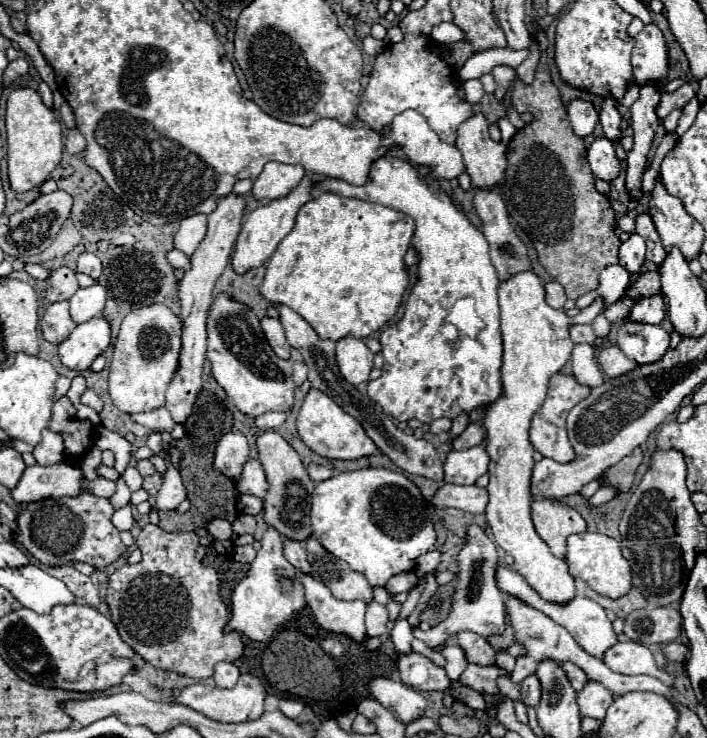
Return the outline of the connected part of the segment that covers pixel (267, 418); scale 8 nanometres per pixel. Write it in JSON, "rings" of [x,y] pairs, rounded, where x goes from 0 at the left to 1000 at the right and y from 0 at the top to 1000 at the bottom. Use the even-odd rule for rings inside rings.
{"rings":[[[379,557],[379,560],[368,562],[368,565],[362,565],[362,576],[368,581],[393,581],[405,570],[405,565],[407,562],[402,557]]]}

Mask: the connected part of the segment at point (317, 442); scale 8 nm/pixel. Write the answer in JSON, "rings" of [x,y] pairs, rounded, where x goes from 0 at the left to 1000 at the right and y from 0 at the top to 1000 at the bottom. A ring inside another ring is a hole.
{"rings":[[[438,527],[438,533],[433,535],[433,541],[424,551],[421,568],[419,568],[419,579],[421,579],[424,595],[444,614],[450,614],[461,622],[499,623],[537,614],[537,608],[532,608],[532,600],[518,589],[515,579],[450,527]]]}

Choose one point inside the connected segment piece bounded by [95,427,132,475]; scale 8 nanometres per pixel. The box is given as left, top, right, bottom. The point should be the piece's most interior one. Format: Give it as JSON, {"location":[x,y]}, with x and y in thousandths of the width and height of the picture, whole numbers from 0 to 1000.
{"location":[158,598]}

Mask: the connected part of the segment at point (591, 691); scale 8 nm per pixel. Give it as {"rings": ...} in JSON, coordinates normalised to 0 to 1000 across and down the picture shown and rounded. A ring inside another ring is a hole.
{"rings":[[[832,923],[832,928],[826,928],[823,936],[818,936],[818,955],[820,955],[820,966],[829,972],[840,972],[840,974],[854,974],[857,961],[863,958],[863,953],[868,950],[866,939],[843,925],[843,923]]]}

